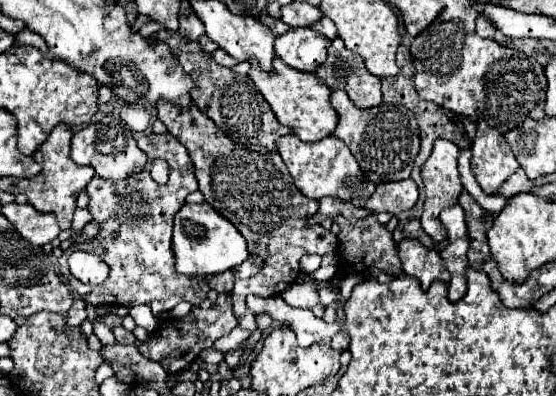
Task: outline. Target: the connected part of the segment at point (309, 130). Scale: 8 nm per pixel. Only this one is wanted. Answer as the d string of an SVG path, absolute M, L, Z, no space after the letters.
M274 56L270 72L264 72L254 60L250 60L250 64L250 80L266 98L276 118L282 124L290 126L300 140L318 142L334 132L338 118L334 108L330 106L330 88L326 88L326 84L320 82L320 78L316 78L314 74L302 74L300 70L290 70L290 66L278 60L278 56Z

